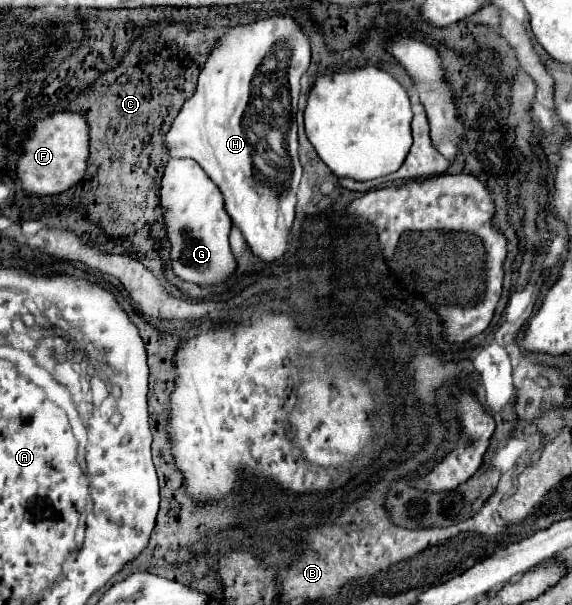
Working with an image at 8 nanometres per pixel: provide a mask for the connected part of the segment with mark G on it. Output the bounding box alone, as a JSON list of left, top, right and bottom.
[160,159,236,287]

